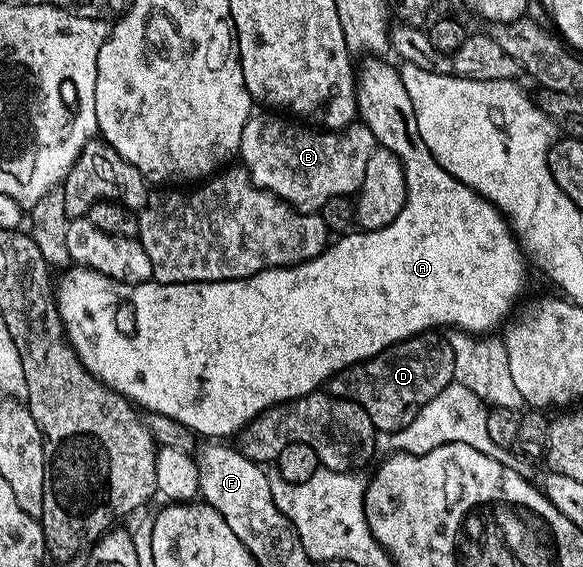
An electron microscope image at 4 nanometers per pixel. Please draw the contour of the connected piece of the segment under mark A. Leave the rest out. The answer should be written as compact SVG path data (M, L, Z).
M383 58L366 60L369 61L357 72L355 89L357 116L375 135L376 145L389 149L401 162L403 178L407 181L407 197L401 214L397 214L397 218L393 218L393 222L389 222L389 226L384 228L378 228L372 232L351 230L340 235L336 239L339 240L336 244L335 241L328 243L322 254L313 257L312 260L293 264L289 268L262 268L256 276L246 276L236 280L158 284L156 280L149 279L144 284L122 284L92 268L68 267L66 269L68 272L60 280L58 277L54 285L53 303L59 312L67 341L71 343L77 358L83 363L85 370L89 370L89 374L93 374L95 379L112 388L114 392L120 392L126 400L130 400L140 409L173 418L179 424L191 429L192 433L199 435L200 432L203 438L231 438L242 432L248 422L255 420L274 404L284 404L287 400L296 400L310 392L320 391L332 376L352 368L354 364L359 364L363 360L371 360L381 355L386 348L400 344L410 336L421 336L432 330L443 330L439 328L462 330L468 334L491 334L496 331L494 328L499 323L502 325L512 315L511 307L514 306L515 299L523 288L523 279L527 276L529 264L519 241L515 239L515 233L512 232L507 217L499 209L494 208L486 198L478 196L472 188L465 186L463 180L453 178L449 169L435 160L433 154L429 154L425 146L421 117L413 114L415 104L405 91L405 86L399 77L399 68L396 65L386 64L388 61Z

